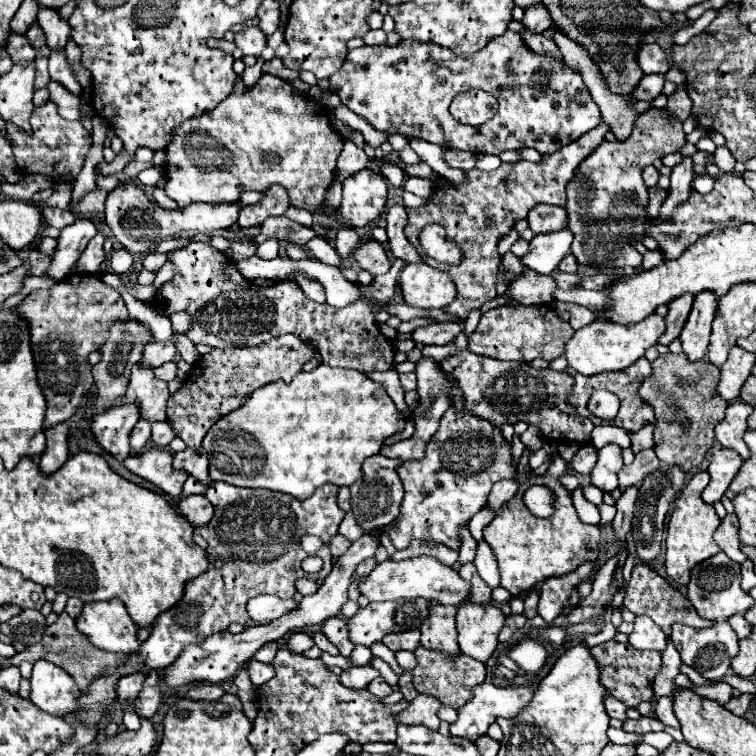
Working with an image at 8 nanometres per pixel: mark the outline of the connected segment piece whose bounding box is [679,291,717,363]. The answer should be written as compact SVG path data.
M703 291L695 297L691 315L679 337L683 345L683 353L687 355L687 359L691 359L691 363L701 361L707 353L715 309L717 309L717 297L711 291L709 293Z

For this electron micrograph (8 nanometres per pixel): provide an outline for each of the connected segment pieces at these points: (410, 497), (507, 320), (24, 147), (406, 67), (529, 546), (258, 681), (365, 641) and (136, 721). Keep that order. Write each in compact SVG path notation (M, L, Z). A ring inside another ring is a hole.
M447 377L447 381L453 387L453 407L447 409L445 415L441 417L439 431L433 435L433 439L427 445L425 459L405 461L399 467L399 477L405 485L405 497L403 497L403 503L401 503L401 513L399 513L397 521L393 523L393 527L389 531L389 539L395 545L395 549L405 549L413 539L425 539L425 541L443 543L449 549L457 551L457 547L459 547L459 537L457 537L459 527L463 523L471 521L471 517L487 503L487 495L489 495L493 483L497 483L499 479L505 479L505 477L515 477L515 473L517 473L511 467L511 447L505 439L491 439L491 437L469 439L469 433L501 433L501 431L493 423L489 423L485 419L477 419L469 411L465 411L459 387L449 377Z
M509 303L505 307L493 309L483 313L477 329L469 335L469 351L493 357L493 359L505 359L505 361L519 361L519 363L531 363L533 359L541 357L547 361L553 361L563 355L565 343L573 337L573 329L569 323L561 321L551 305L517 305Z
M47 101L43 107L37 107L31 115L33 133L27 135L19 131L15 125L7 125L7 133L13 143L13 155L17 161L17 169L23 175L45 173L53 179L75 179L83 167L83 159L91 149L91 135L81 125L81 121L65 121L59 117L55 103Z
M513 31L493 37L479 53L471 53L467 57L459 57L449 49L423 41L399 41L393 47L363 45L347 53L343 69L339 69L335 77L329 77L329 87L333 93L339 95L343 105L347 105L353 113L369 121L377 131L401 133L407 139L423 139L443 149L459 149L471 153L499 155L505 149L533 147L541 155L549 155L561 149L563 145L569 145L571 141L579 139L583 133L595 129L601 121L599 107L585 89L579 73L569 69L565 63L557 63L553 57L533 53L521 41L521 35ZM469 89L483 89L487 93L493 93L499 101L495 117L479 127L459 125L449 113L453 97Z
M559 455L553 457L553 463L547 471L547 475L529 479L519 493L507 501L507 509L499 513L485 529L483 539L489 543L497 557L499 573L501 573L501 587L507 589L511 595L521 595L535 587L535 583L541 583L549 577L559 577L565 573L575 571L583 561L597 561L599 555L599 527L597 525L585 525L579 521L577 511L573 507L573 501L569 493L563 489L563 485L557 481L559 475L567 473L567 461L563 461ZM531 485L543 485L551 489L555 495L555 513L545 521L533 515L525 503L523 493Z
M251 659L249 675L251 675L251 683L259 687L259 685L265 685L275 675L275 669L271 663L259 663L259 661Z
M385 601L379 605L369 603L347 623L351 643L371 647L387 633L417 629L427 617L429 605L431 603L427 601Z
M127 709L127 711L123 711L123 725L125 725L125 729L135 731L135 729L139 729L141 719L137 717L137 713L133 709Z

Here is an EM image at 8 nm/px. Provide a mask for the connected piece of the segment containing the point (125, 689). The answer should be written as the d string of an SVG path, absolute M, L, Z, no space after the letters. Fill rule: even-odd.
M135 673L121 677L119 683L117 683L117 693L119 693L119 701L135 701L137 699L137 693L139 693L139 687L143 685L145 681L145 675L143 673Z

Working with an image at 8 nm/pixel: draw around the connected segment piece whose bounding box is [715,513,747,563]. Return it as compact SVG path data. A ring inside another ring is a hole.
M727 513L725 519L721 521L719 529L715 531L715 541L721 547L721 551L727 553L727 557L731 557L735 563L743 563L747 559L747 555L741 551L737 527L739 527L737 517L733 513Z

